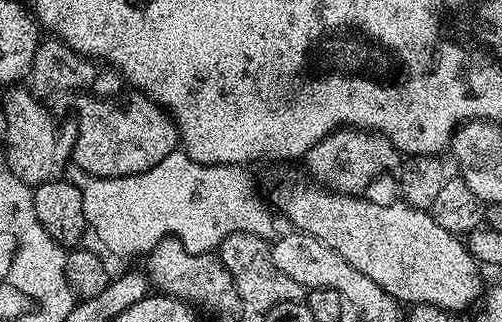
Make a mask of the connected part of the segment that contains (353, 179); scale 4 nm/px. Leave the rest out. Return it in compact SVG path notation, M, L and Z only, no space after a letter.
M340 127L326 135L321 142L307 150L305 164L313 174L319 175L318 182L345 195L362 196L363 191L378 175L400 166L401 155L384 135L353 127Z

